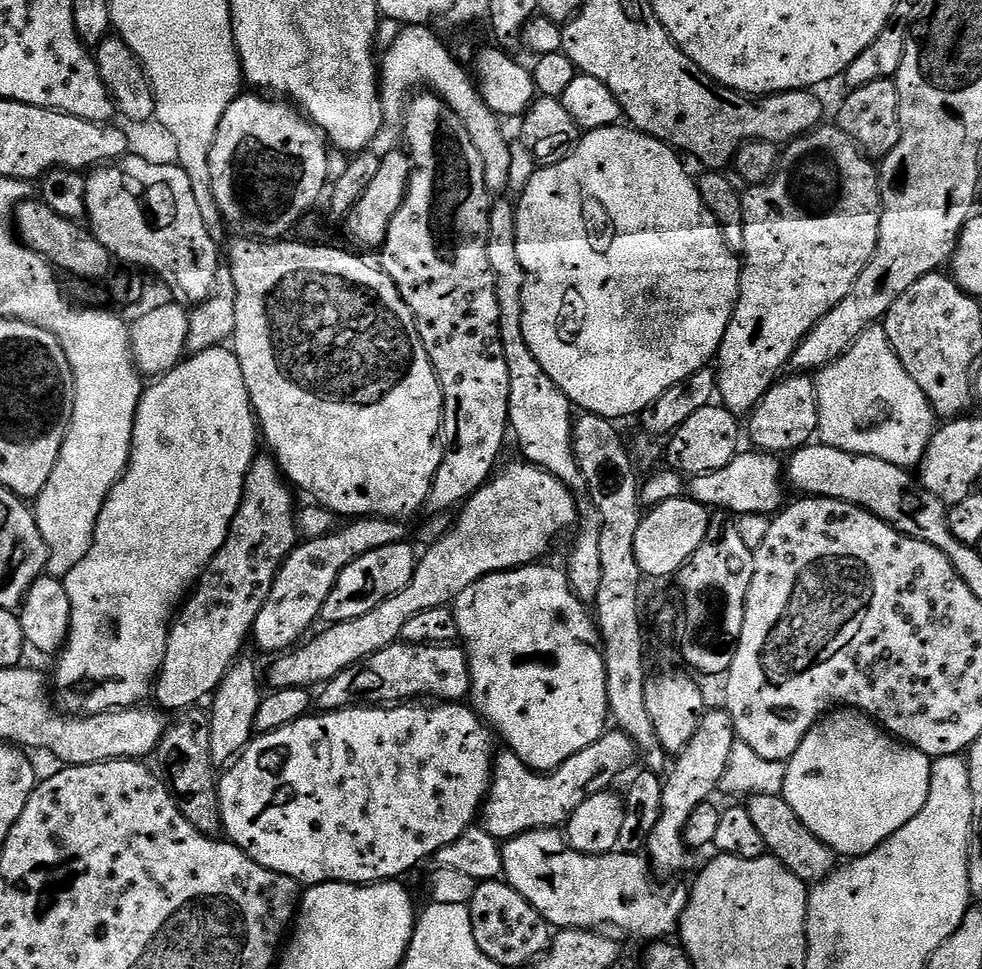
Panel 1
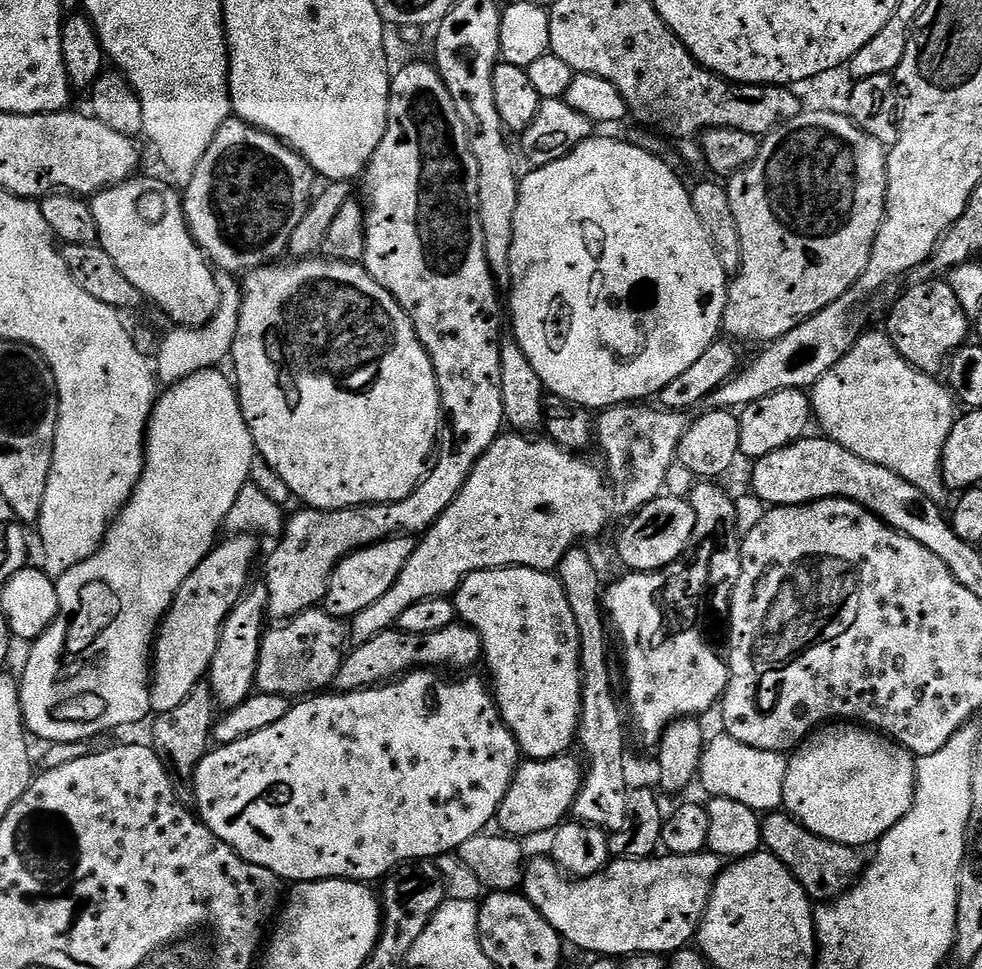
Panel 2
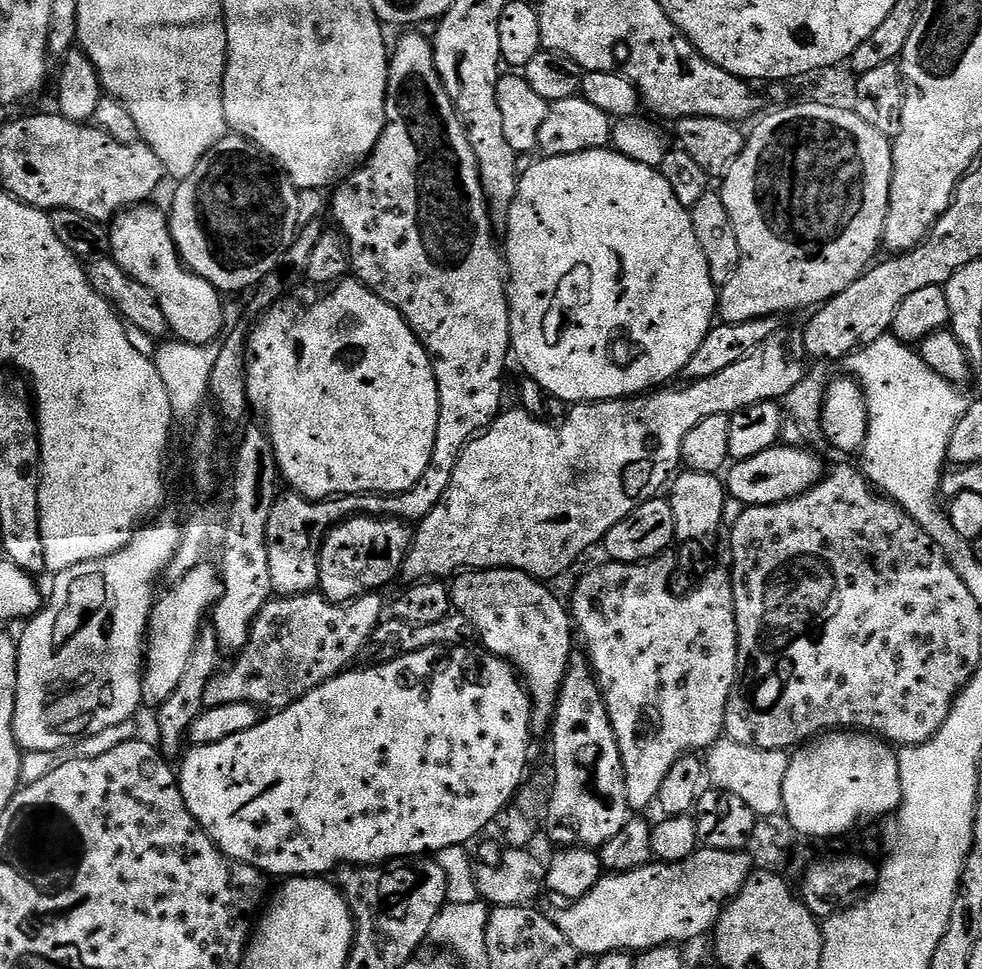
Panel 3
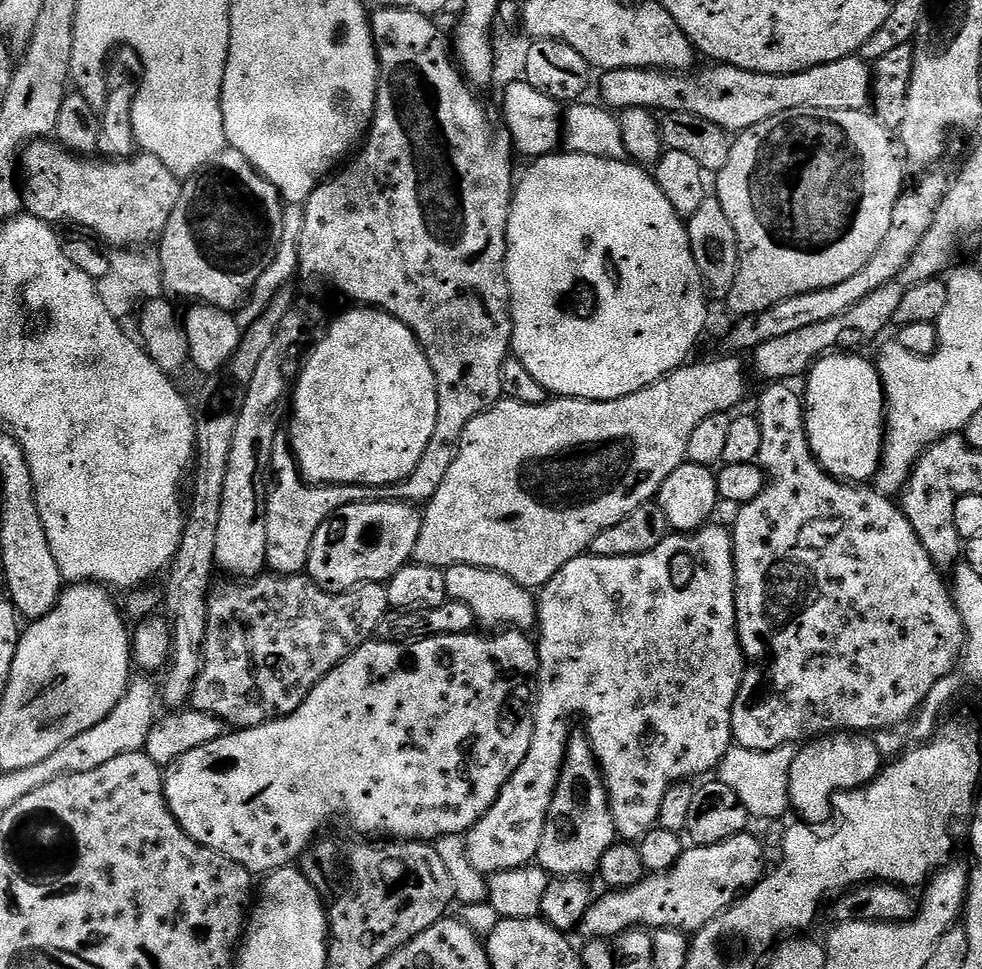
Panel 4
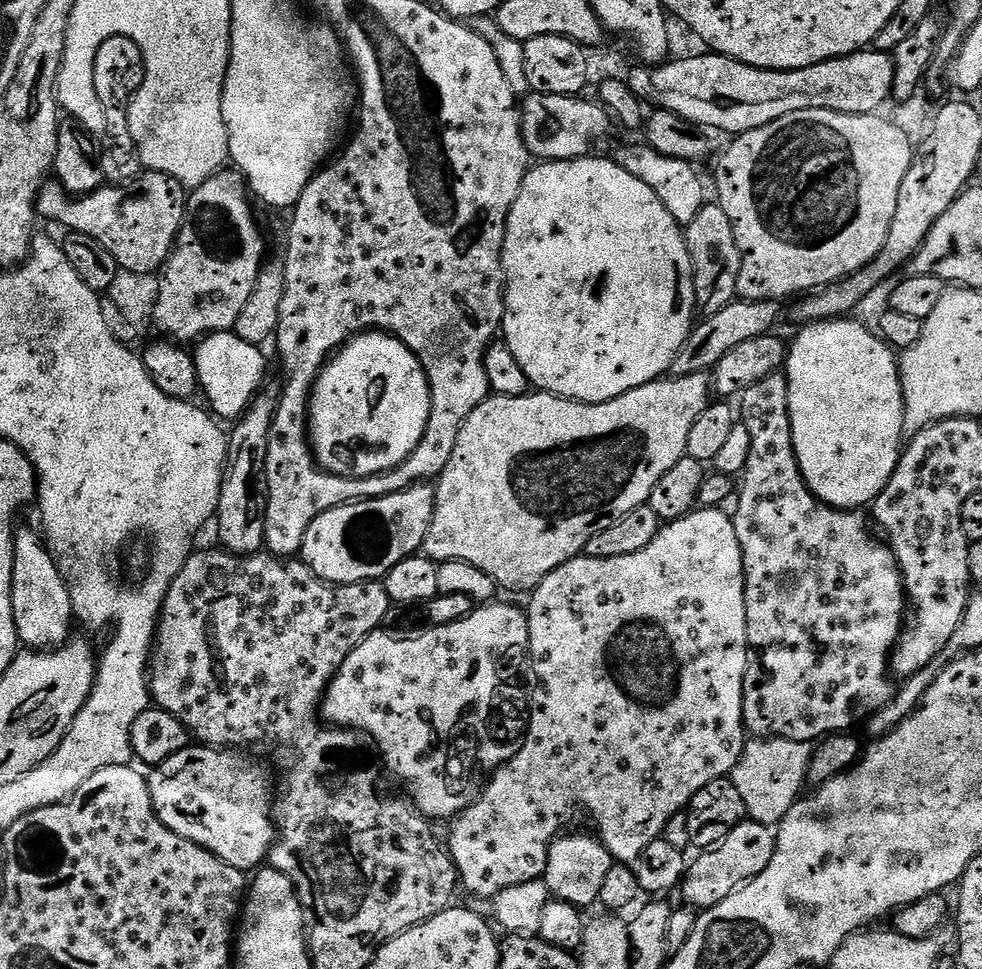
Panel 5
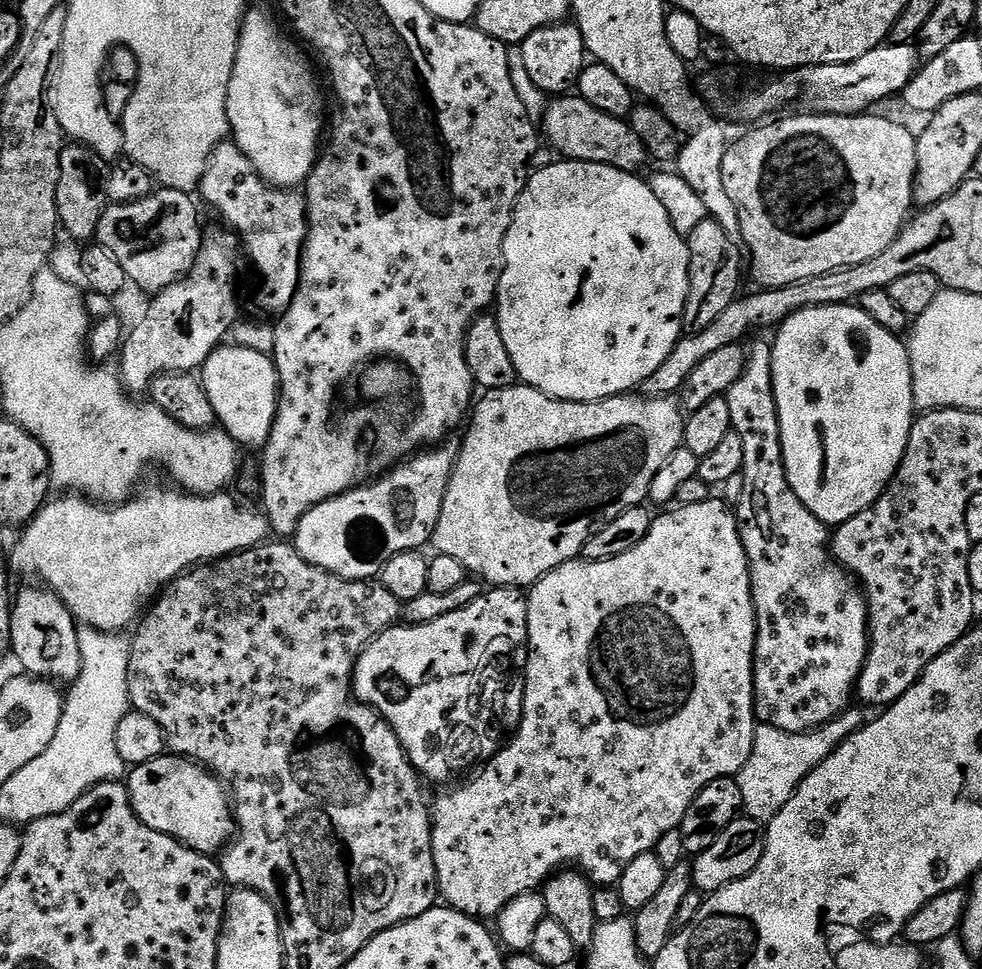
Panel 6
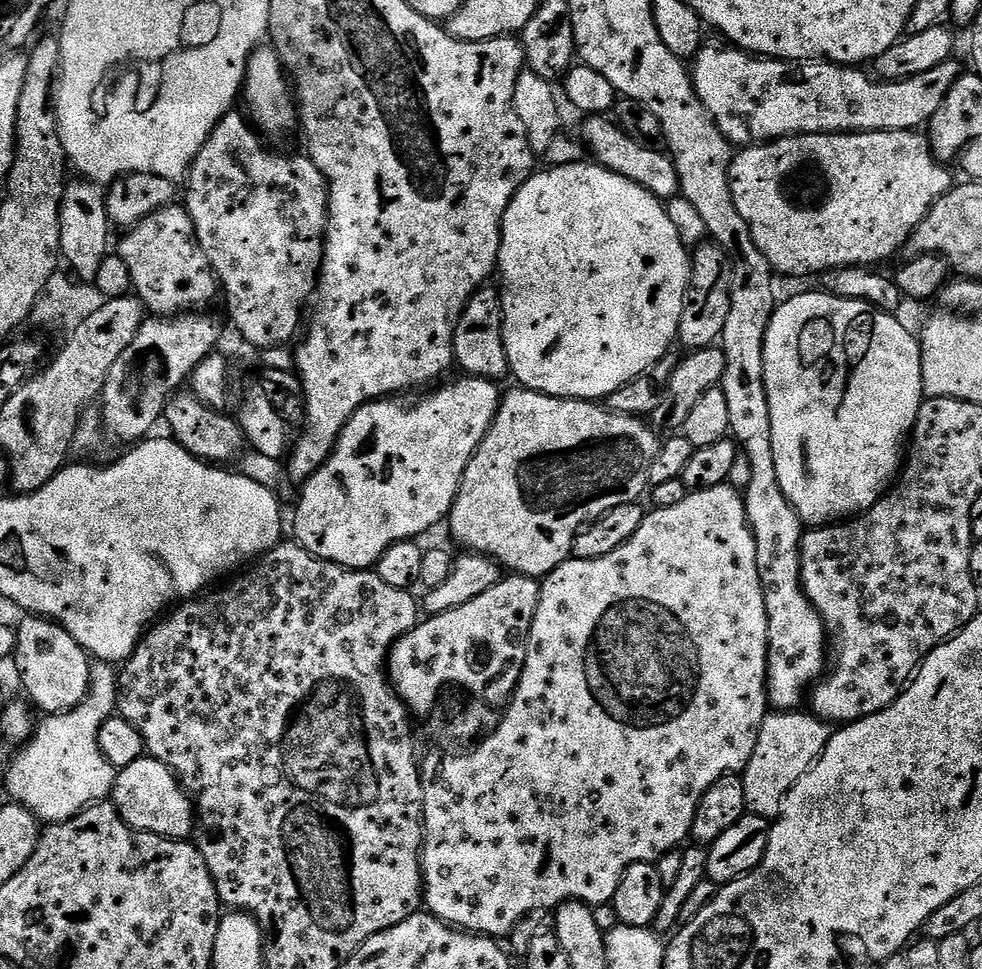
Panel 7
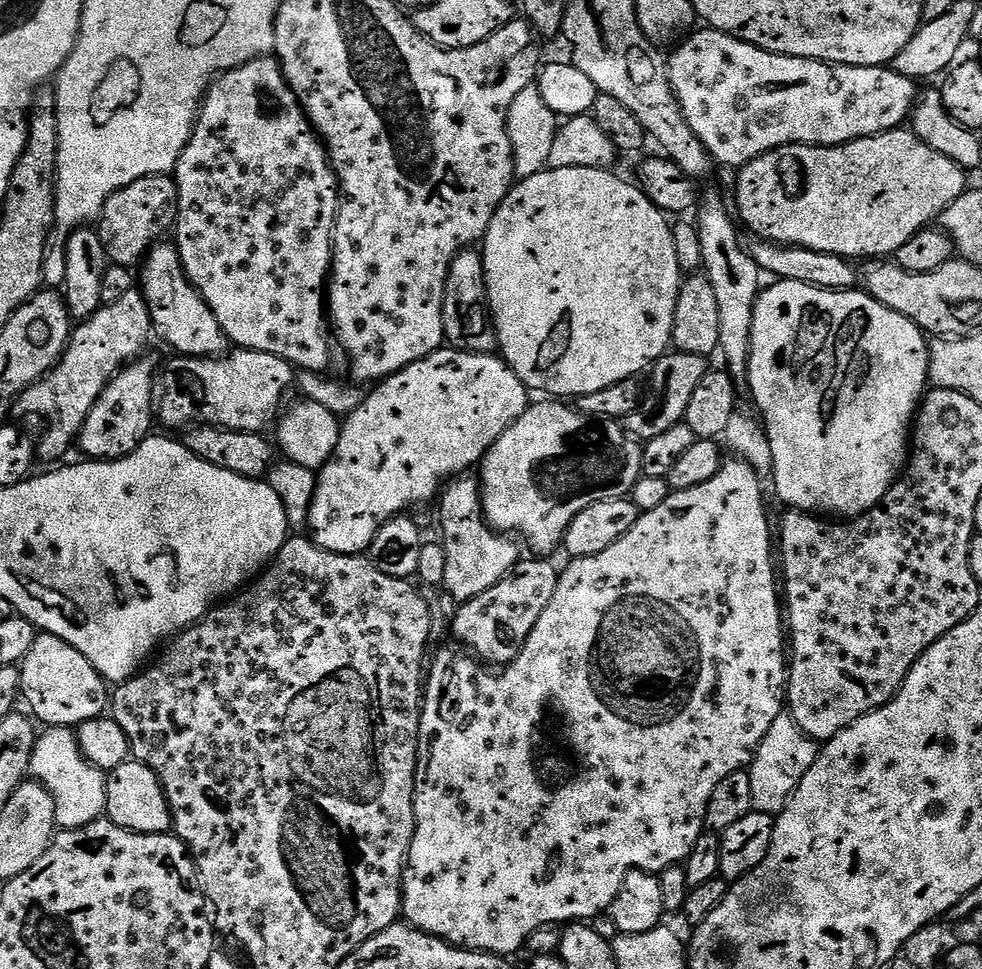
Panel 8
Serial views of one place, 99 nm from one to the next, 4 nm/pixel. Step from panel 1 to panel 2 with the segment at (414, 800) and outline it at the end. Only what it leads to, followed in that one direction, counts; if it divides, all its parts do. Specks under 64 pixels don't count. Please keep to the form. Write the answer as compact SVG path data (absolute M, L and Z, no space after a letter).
M419 667L413 671L405 672L403 676L393 679L391 682L385 682L379 686L363 688L357 692L338 692L329 691L327 694L313 694L307 698L301 699L299 702L293 703L289 707L286 718L274 722L274 726L266 726L266 730L258 730L258 734L250 734L246 738L242 738L233 744L222 744L213 747L202 758L202 762L198 762L196 773L192 776L190 787L196 791L195 811L198 813L199 819L207 826L207 828L222 842L226 842L226 846L230 846L239 854L246 862L250 862L254 866L262 866L266 870L270 870L274 874L278 874L280 879L285 882L307 882L310 880L355 880L357 882L376 882L383 881L389 872L397 869L402 864L415 862L418 860L432 860L433 858L444 858L449 854L455 853L462 846L462 842L466 842L466 838L474 838L481 835L485 831L484 828L488 823L497 819L500 807L502 806L502 798L506 798L506 790L510 790L510 782L514 778L516 768L522 762L522 753L516 744L514 734L506 726L506 722L500 713L500 707L496 705L495 695L490 691L489 685L484 684L478 677L472 676L476 674L464 674L460 681L455 684L452 680L443 680L439 671L431 668Z

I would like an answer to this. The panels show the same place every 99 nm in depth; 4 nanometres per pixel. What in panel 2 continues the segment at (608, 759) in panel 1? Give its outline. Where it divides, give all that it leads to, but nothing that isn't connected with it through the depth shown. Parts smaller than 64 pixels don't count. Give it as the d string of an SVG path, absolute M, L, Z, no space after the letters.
M565 754L549 760L525 759L521 762L510 782L510 790L506 790L506 798L502 798L498 813L499 831L513 838L525 838L551 833L565 823L578 798L586 771L585 765L577 760L572 754Z

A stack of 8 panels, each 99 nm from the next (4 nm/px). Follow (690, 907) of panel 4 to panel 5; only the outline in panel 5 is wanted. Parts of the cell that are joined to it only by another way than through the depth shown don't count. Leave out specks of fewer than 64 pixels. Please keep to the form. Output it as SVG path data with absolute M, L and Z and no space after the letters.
M745 818L741 824L734 826L725 840L721 840L711 850L699 853L696 861L687 865L682 881L683 903L696 910L713 908L722 902L722 898L730 898L748 881L758 878L776 853L776 833L767 824L759 824Z

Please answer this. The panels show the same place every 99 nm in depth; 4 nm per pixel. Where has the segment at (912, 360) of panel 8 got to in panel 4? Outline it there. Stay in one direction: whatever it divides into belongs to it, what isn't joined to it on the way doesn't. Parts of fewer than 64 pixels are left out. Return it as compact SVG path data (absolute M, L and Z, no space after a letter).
M860 354L821 356L808 369L804 382L804 425L816 461L835 480L854 484L871 481L880 469L886 431L884 387L875 363L863 360Z

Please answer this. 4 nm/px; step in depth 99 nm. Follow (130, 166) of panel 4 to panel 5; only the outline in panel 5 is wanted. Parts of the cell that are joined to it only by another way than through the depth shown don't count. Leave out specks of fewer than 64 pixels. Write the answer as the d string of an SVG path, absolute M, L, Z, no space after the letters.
M145 171L139 177L136 186L136 193L133 196L128 196L127 187L124 186L101 186L86 196L73 198L64 191L64 187L58 182L48 182L41 188L40 195L36 197L36 211L43 219L45 216L48 220L57 220L58 223L65 224L65 229L90 234L90 238L94 238L94 242L102 242L102 246L106 246L106 250L110 250L110 254L114 254L121 269L153 275L159 273L160 269L164 267L169 252L176 244L180 227L184 221L186 189L174 178L161 172L150 171Z

